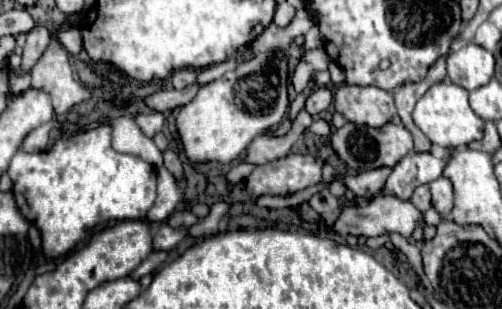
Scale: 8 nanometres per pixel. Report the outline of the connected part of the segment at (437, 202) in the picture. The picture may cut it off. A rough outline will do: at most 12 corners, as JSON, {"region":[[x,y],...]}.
{"region":[[447,177],[429,183],[433,207],[445,217],[453,207],[453,185]]}

